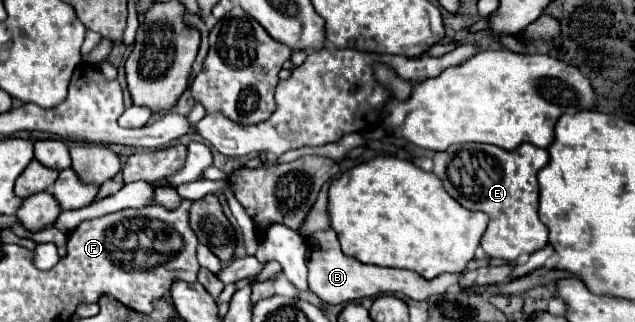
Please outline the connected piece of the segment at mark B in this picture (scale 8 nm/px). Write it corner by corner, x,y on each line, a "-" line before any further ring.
334,229
316,231
306,239
308,251
306,251
306,265
308,265
308,285
310,291
316,293
324,303
338,305
338,303
350,303
362,297
374,297
374,295
386,295
386,293
402,293
414,301
430,299
432,295
442,295
454,289
456,279
460,275
440,275
440,279
420,279
420,275
404,269
388,269
388,267
368,267
352,257
344,257
340,251
338,237

